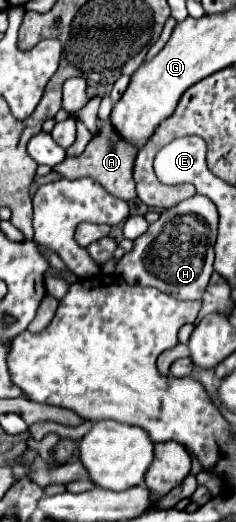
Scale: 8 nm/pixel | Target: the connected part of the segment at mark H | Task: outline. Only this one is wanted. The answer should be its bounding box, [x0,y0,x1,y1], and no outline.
[116,194,218,300]

